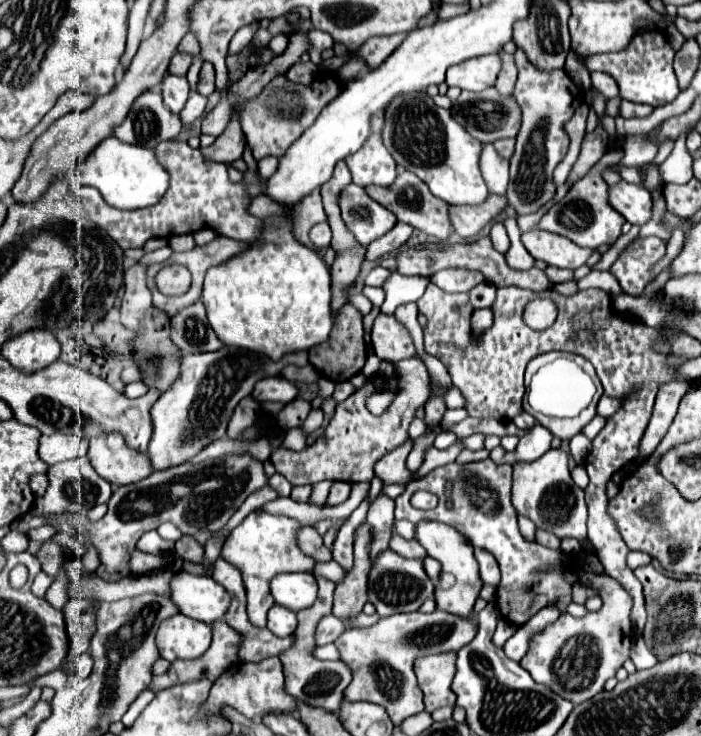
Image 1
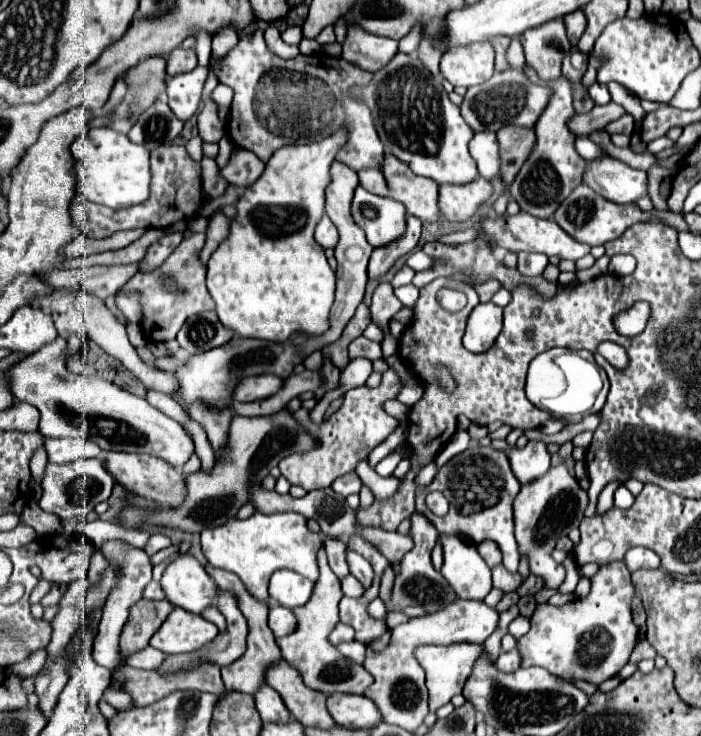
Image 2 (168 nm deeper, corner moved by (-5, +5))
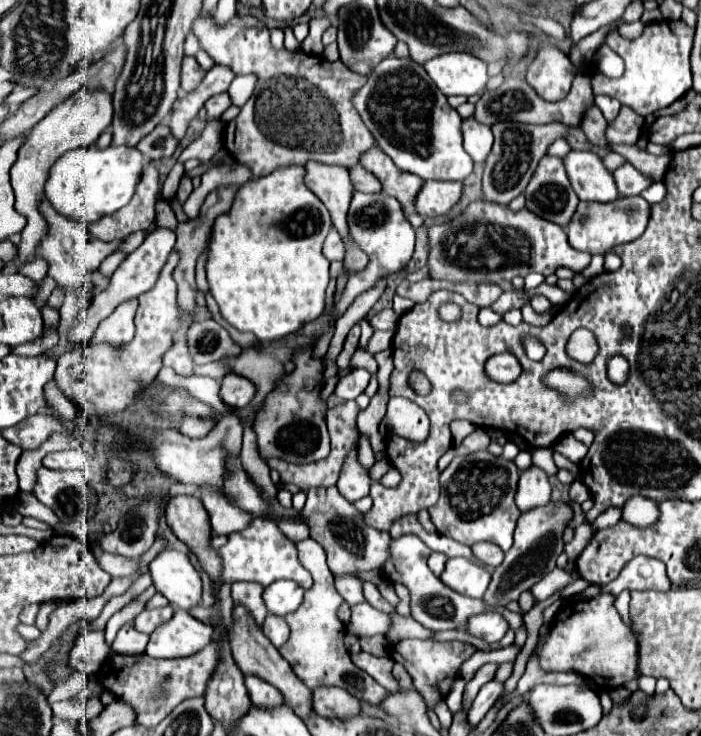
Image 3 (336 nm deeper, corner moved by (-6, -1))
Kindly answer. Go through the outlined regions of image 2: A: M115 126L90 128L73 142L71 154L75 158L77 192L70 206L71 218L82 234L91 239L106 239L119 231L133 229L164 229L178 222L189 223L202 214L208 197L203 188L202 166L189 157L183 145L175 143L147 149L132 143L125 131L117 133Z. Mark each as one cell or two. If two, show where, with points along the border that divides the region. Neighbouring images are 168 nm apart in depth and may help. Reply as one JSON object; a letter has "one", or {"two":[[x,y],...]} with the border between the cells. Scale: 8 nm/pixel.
{"A":{"two":[[150,150],[150,194],[145,202],[124,208],[111,208],[93,202],[77,192]]}}

